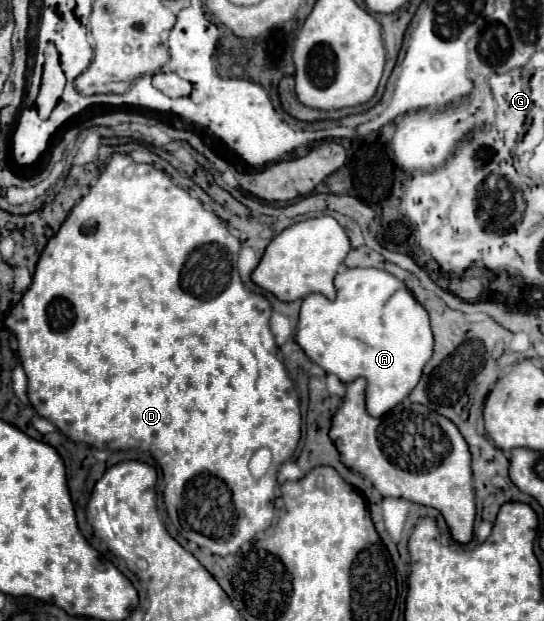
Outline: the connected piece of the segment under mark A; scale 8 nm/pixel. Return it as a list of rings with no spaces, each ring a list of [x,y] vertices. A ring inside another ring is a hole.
[[[346,268],[342,272],[336,274],[336,298],[334,300],[328,300],[324,298],[322,294],[310,294],[302,300],[302,308],[300,308],[300,322],[298,322],[298,330],[296,330],[296,342],[300,344],[300,348],[306,352],[306,356],[310,360],[316,360],[316,364],[320,368],[324,368],[326,374],[334,374],[338,376],[344,384],[356,380],[358,376],[366,378],[368,386],[366,386],[366,408],[368,408],[368,414],[374,414],[376,418],[380,418],[382,414],[386,414],[388,410],[392,410],[394,406],[398,406],[412,390],[414,386],[418,384],[420,376],[422,376],[422,370],[426,366],[426,362],[432,358],[432,352],[434,352],[434,336],[432,336],[432,330],[430,330],[430,316],[426,312],[426,308],[414,298],[414,294],[406,288],[406,284],[398,278],[394,278],[390,272],[386,270],[378,270],[378,268]]]

